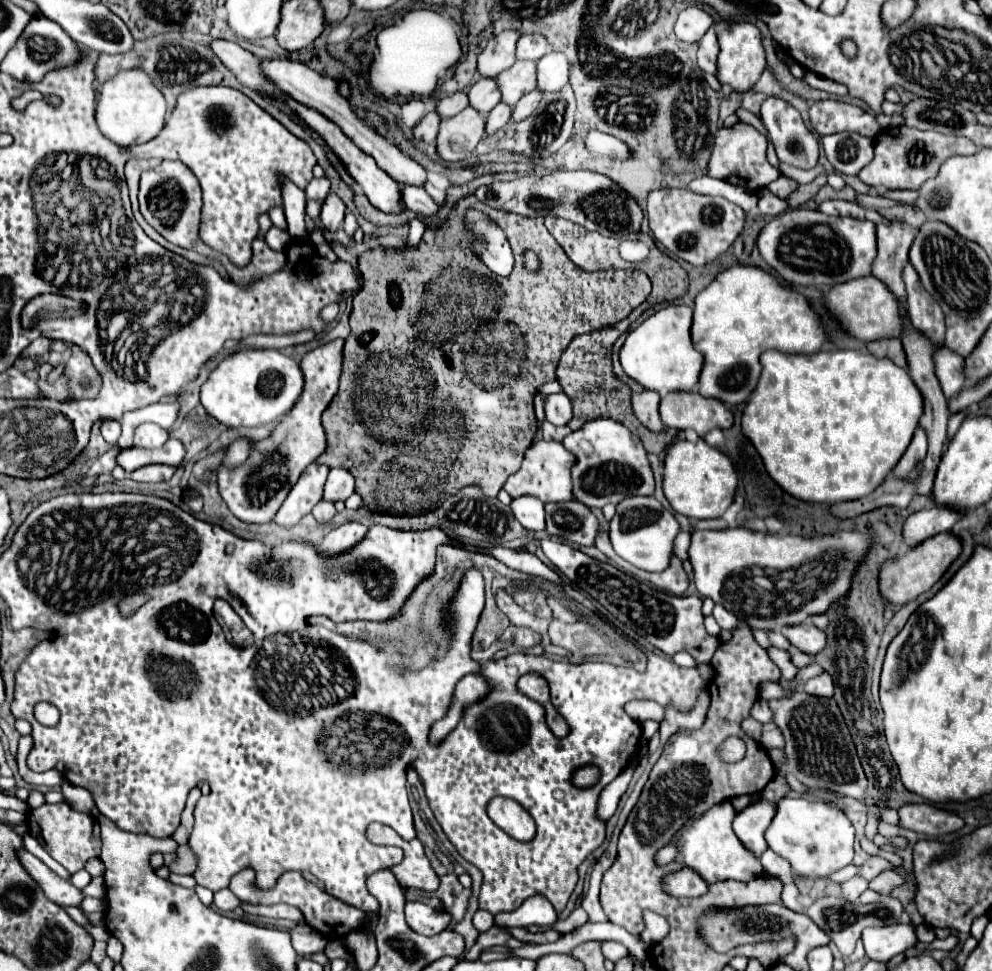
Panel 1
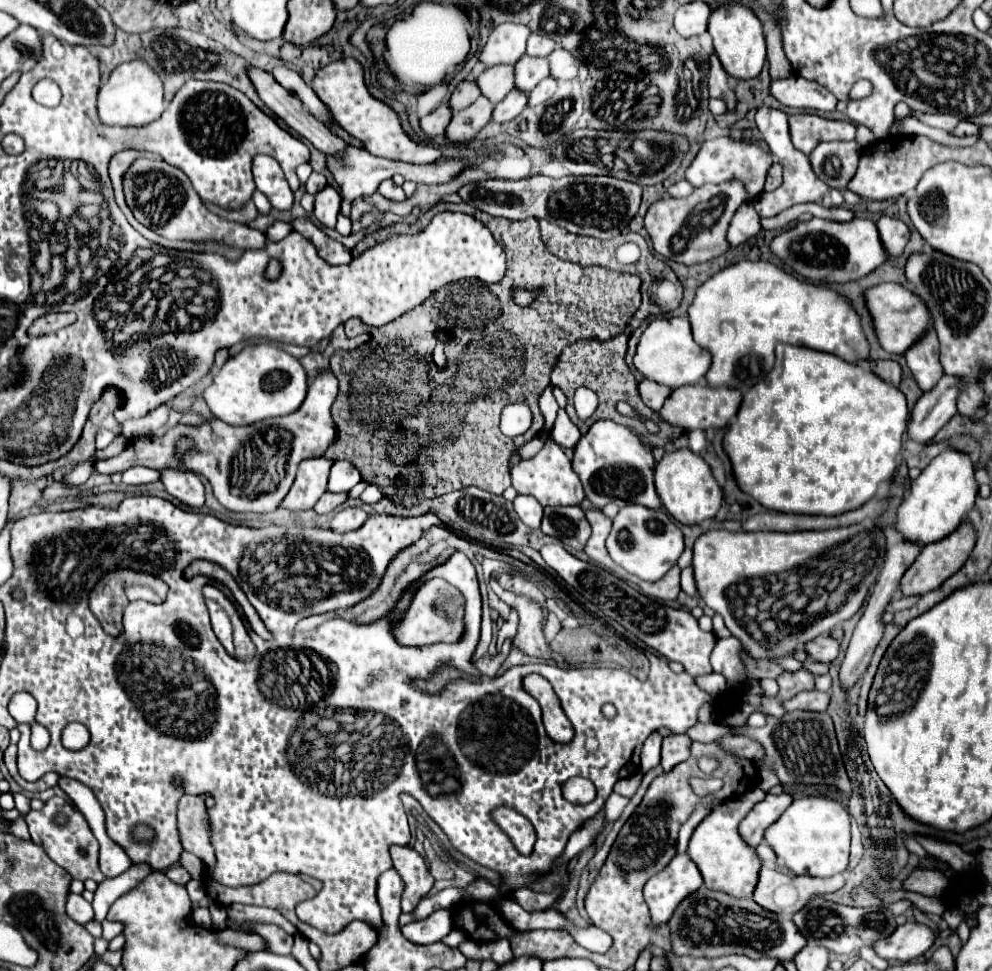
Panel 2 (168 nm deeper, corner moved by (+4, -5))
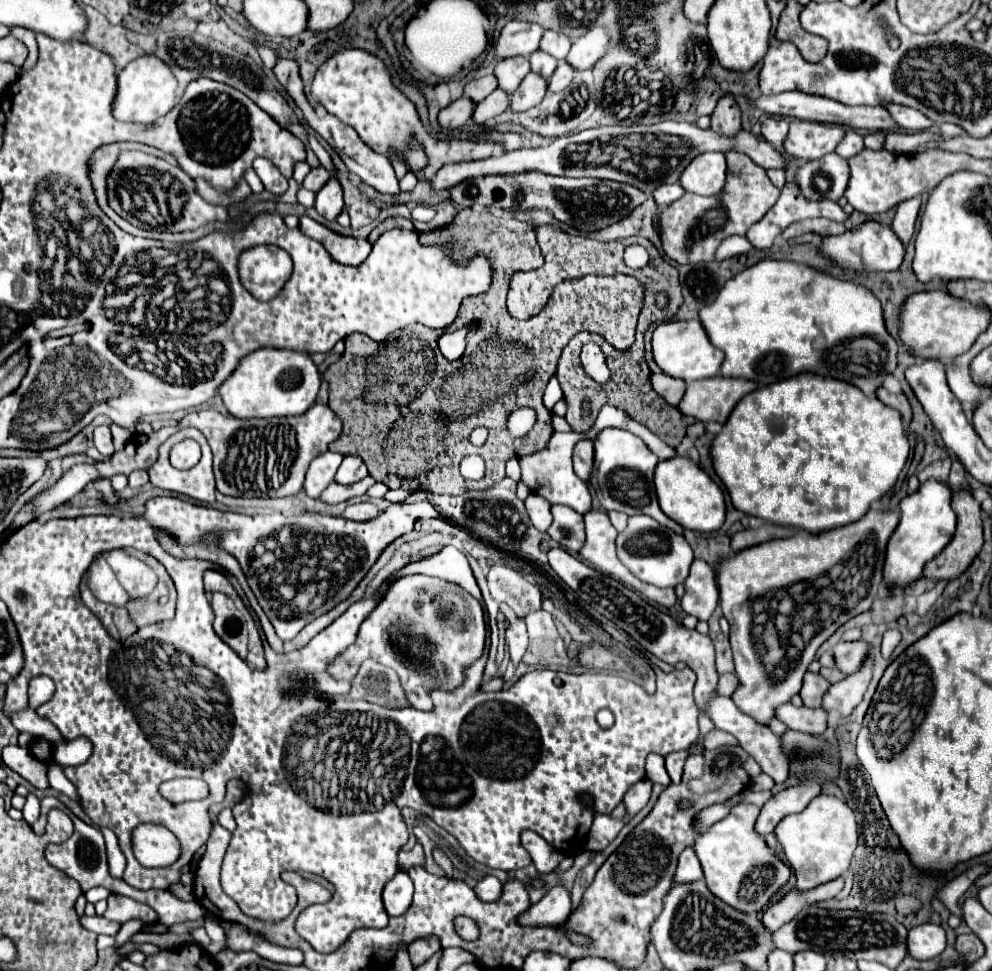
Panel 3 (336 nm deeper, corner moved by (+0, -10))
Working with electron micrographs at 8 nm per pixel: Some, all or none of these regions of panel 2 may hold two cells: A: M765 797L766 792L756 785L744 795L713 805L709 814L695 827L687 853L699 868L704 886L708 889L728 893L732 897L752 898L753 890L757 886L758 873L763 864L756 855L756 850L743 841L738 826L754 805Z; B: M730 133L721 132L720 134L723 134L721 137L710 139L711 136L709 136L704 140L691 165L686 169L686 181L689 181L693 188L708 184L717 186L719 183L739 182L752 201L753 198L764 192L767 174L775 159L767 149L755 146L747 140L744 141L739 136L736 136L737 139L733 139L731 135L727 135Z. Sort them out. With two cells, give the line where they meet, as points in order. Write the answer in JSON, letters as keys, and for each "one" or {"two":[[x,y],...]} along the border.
{"A":"one","B":"one"}

